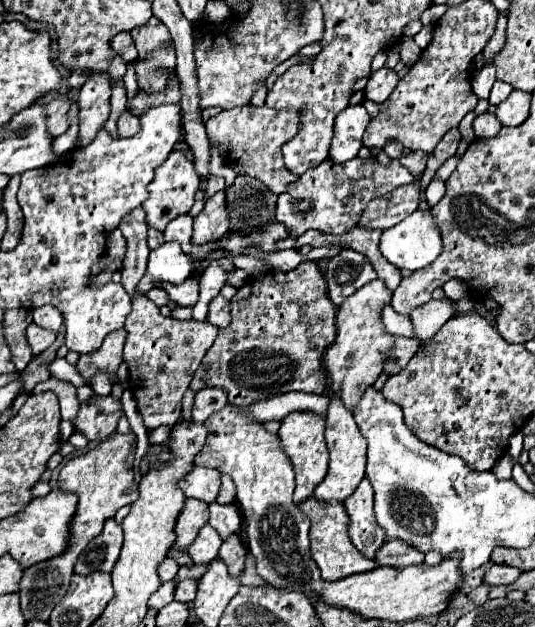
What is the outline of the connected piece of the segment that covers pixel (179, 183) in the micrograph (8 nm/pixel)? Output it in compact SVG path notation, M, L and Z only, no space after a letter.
M171 151L167 161L161 167L157 167L153 181L147 187L149 199L143 203L143 209L147 213L147 225L163 231L171 219L175 219L181 213L187 213L195 201L193 195L199 189L199 183L201 179L193 167L193 161L189 161L181 151Z

